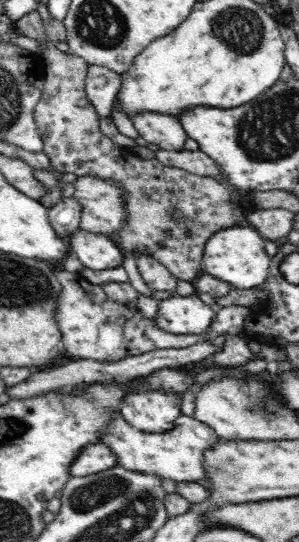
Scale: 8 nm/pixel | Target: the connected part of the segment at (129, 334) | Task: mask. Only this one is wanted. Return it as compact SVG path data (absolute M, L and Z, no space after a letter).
M66 270L57 271L56 277L62 286L60 297L56 299L56 323L62 331L62 343L68 355L80 359L120 361L124 357L142 355L155 349L184 349L221 335L239 334L243 331L244 317L250 312L248 306L222 307L215 310L206 333L174 335L158 328L152 318L145 317L137 308L112 301L101 284L93 285L80 274Z

